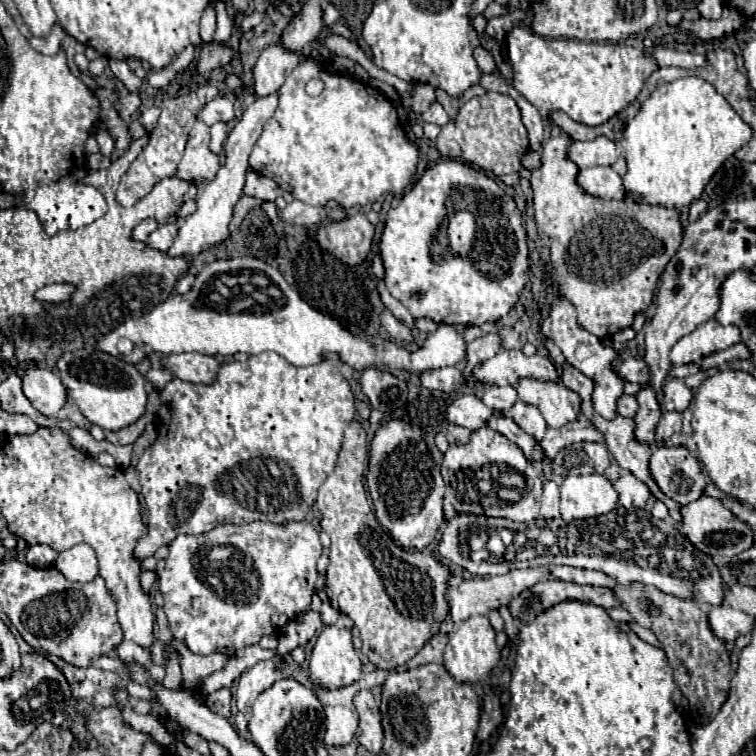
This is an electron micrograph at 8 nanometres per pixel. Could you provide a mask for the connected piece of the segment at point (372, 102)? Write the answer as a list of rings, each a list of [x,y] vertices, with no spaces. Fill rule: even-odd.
[[[307,58],[303,64],[299,64],[281,86],[279,106],[273,118],[265,124],[249,156],[249,166],[255,172],[273,178],[285,192],[293,194],[293,198],[309,206],[325,206],[325,202],[337,200],[343,208],[373,204],[385,192],[401,194],[415,176],[417,162],[419,150],[401,130],[397,110],[389,98],[373,86],[365,88],[365,84],[355,76],[347,78],[327,72],[313,58]],[[311,78],[319,78],[325,84],[319,96],[309,96],[305,92],[305,84]]]

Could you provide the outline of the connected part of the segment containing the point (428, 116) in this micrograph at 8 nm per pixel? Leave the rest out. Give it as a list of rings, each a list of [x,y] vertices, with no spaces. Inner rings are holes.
[[[436,101],[431,104],[428,110],[421,114],[421,118],[423,122],[433,122],[437,126],[443,126],[443,124],[449,122],[449,116],[445,114],[443,107]]]

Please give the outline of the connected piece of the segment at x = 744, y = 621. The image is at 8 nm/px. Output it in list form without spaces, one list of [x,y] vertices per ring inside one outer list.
[[[721,604],[707,612],[709,626],[719,640],[737,640],[743,634],[751,634],[755,618],[731,608],[729,604]]]

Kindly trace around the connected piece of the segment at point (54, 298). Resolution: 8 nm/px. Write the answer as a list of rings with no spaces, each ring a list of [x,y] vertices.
[[[61,282],[61,284],[49,284],[49,286],[43,286],[41,290],[35,292],[35,298],[39,302],[49,302],[49,304],[63,304],[63,302],[69,302],[71,296],[75,292],[75,286],[69,284],[69,282]]]

